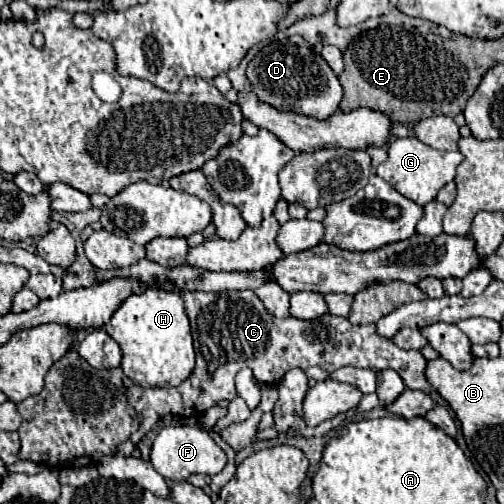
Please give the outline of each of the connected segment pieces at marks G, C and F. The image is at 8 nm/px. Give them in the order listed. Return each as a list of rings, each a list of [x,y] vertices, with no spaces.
[[[406,137],[406,139],[396,139],[388,147],[388,159],[376,167],[376,175],[382,177],[384,181],[388,181],[404,197],[408,197],[414,203],[424,207],[426,203],[436,199],[436,193],[446,183],[450,183],[454,179],[456,167],[462,159],[464,157],[460,151],[438,151],[438,149],[424,145],[416,137]]]
[[[252,289],[224,293],[184,291],[182,299],[192,325],[196,367],[178,387],[146,389],[142,385],[134,385],[126,391],[130,405],[142,413],[140,429],[130,437],[132,443],[140,443],[156,421],[168,413],[180,417],[202,417],[204,411],[214,407],[220,399],[232,401],[236,397],[234,377],[244,363],[254,371],[256,381],[264,385],[280,383],[284,373],[292,367],[306,371],[316,365],[330,375],[340,367],[352,365],[370,367],[374,371],[394,369],[404,379],[408,389],[432,393],[432,385],[424,373],[426,359],[422,353],[396,347],[392,339],[380,337],[374,325],[352,325],[348,319],[336,315],[324,315],[314,321],[302,321],[296,317],[278,319],[266,311]]]
[[[164,427],[150,451],[150,463],[152,467],[168,481],[186,481],[190,473],[204,473],[204,475],[216,475],[224,469],[228,457],[226,453],[216,445],[216,441],[210,437],[210,433],[198,429],[198,427]]]

